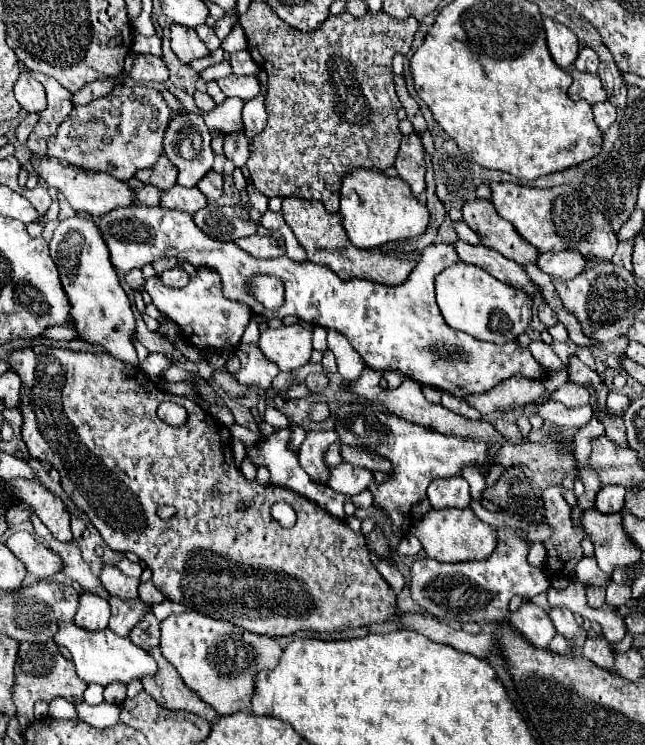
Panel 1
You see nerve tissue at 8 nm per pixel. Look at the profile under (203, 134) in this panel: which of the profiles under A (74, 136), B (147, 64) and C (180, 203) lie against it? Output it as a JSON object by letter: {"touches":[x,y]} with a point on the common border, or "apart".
{"A":{"touches":[165,133]},"B":"apart","C":{"touches":[185,186]}}

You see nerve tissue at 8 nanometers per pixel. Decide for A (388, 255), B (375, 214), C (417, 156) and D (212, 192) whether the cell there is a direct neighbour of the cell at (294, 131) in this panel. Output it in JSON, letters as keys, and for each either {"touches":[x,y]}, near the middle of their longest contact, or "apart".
{"A":{"touches":[312,199]},"B":{"touches":[345,175]},"C":{"touches":[397,151]},"D":"apart"}

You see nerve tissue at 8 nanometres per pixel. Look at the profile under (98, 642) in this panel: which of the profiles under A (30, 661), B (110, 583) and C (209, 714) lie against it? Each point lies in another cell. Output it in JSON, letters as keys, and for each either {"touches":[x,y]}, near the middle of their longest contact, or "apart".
{"A":{"touches":[77,673]},"B":"apart","C":{"touches":[156,665]}}

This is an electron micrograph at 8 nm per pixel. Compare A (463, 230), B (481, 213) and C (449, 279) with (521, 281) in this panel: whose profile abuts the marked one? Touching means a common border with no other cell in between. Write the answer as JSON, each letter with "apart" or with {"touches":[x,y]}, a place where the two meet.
{"A":{"touches":[467,241]},"B":{"touches":[499,252]},"C":{"touches":[497,278]}}

